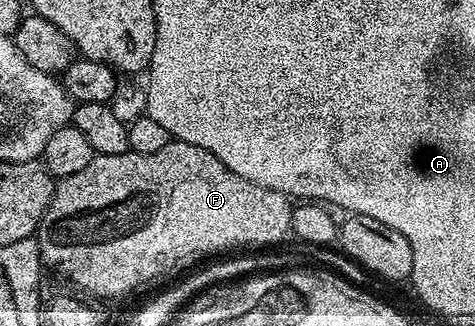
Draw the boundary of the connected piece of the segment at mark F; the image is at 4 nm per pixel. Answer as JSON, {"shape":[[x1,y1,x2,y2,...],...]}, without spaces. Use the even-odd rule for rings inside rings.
{"shape":[[170,139,169,144,163,146,163,150,155,150,155,154,139,154,128,151,110,156,94,155,92,162,85,169,79,170,79,174,64,177,54,187,53,201,50,202,43,214,41,225,35,233,35,239,41,251,42,265,46,269,54,268,59,275,66,276,73,284,78,284,82,288,82,290,80,289,82,293,90,292,90,294,85,293,90,297,125,296,128,292,133,292,136,288,141,288,144,284,159,279,160,276,169,276,172,272,181,274,192,269,197,264,196,260,201,260,204,256,213,258,218,254,232,253,234,250,260,250,280,245,284,241,281,239,285,235,288,237,293,227,293,210,294,205,291,203,290,197,275,190,267,190,255,182,247,182,247,178,239,178,239,174,227,170,227,166,223,166,223,162,219,162,219,158,215,158,215,154,211,154,199,146,191,146,182,140]]}

